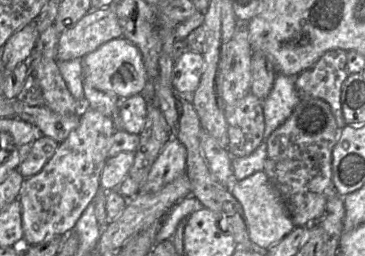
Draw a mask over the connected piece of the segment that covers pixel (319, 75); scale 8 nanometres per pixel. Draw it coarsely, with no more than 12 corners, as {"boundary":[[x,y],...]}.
{"boundary":[[326,51],[296,76],[301,100],[322,99],[340,129],[346,51]]}

